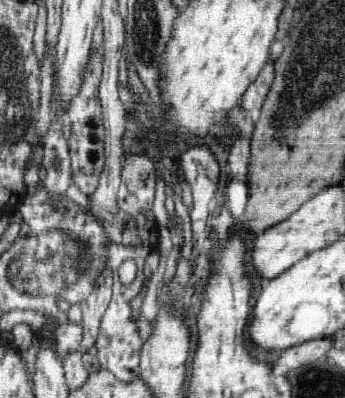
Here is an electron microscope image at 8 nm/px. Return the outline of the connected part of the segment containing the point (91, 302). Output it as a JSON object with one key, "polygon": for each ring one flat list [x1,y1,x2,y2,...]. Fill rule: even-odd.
{"polygon":[[107,269,101,274,102,279,97,279,93,290,90,292,88,297,79,299,80,308,83,311,83,338,81,340,80,348,81,354,85,353,91,346,96,344,99,334,99,325,101,320,104,318,105,312,107,311,107,306,112,297,112,284,113,281,109,278,109,269]]}

